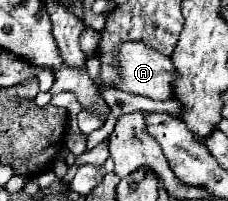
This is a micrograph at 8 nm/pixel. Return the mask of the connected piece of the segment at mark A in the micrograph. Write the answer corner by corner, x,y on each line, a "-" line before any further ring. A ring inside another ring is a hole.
124,42
118,52
118,62
114,64
118,66
118,82
114,82
114,88
152,100
172,98
172,82
176,80
176,70
168,56
156,50
148,50
144,42

